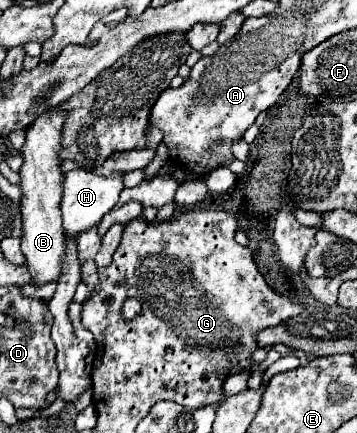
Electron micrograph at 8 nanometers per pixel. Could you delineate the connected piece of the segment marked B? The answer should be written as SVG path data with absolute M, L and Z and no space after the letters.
M49 109L35 119L35 123L27 129L27 141L21 149L23 167L21 167L21 215L23 215L23 237L21 251L27 259L29 273L35 281L35 287L41 287L49 281L57 281L61 275L61 259L65 253L65 231L61 225L61 187L63 173L59 169L61 159L57 151L61 149L61 111Z

